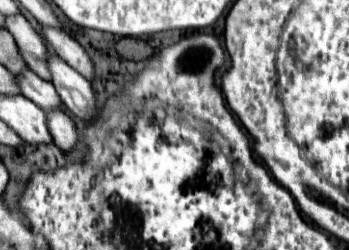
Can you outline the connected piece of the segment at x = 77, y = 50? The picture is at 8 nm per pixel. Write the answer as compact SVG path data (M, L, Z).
M42 26L42 34L44 34L48 46L50 46L58 56L62 56L62 58L64 58L72 68L76 68L84 78L92 80L92 74L94 74L92 62L90 62L88 54L84 52L84 48L82 48L74 38L70 38L64 30L52 28L52 26Z

